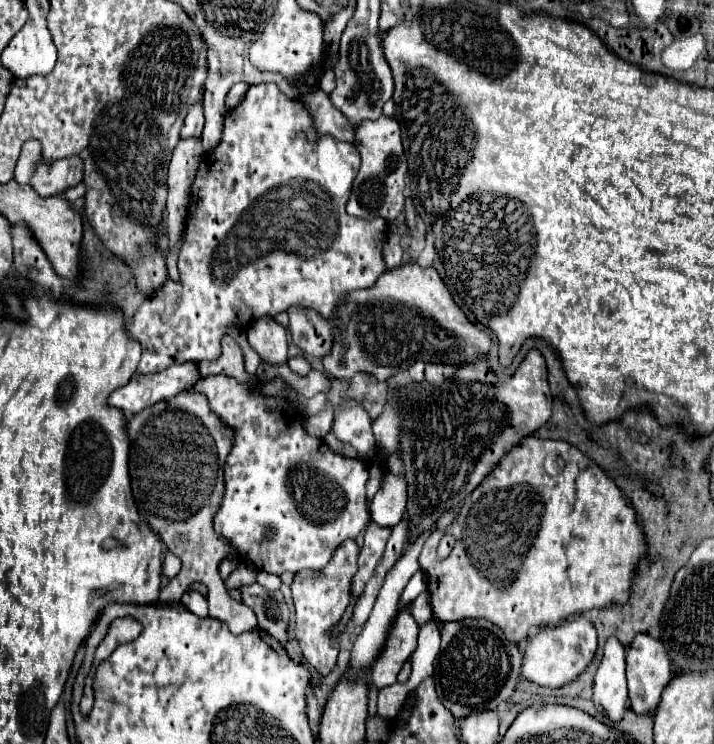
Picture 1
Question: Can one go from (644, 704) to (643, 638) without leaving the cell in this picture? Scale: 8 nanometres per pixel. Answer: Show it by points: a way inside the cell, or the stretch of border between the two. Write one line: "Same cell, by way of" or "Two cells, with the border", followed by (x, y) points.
Same cell, by way of (646, 706), (651, 692)

